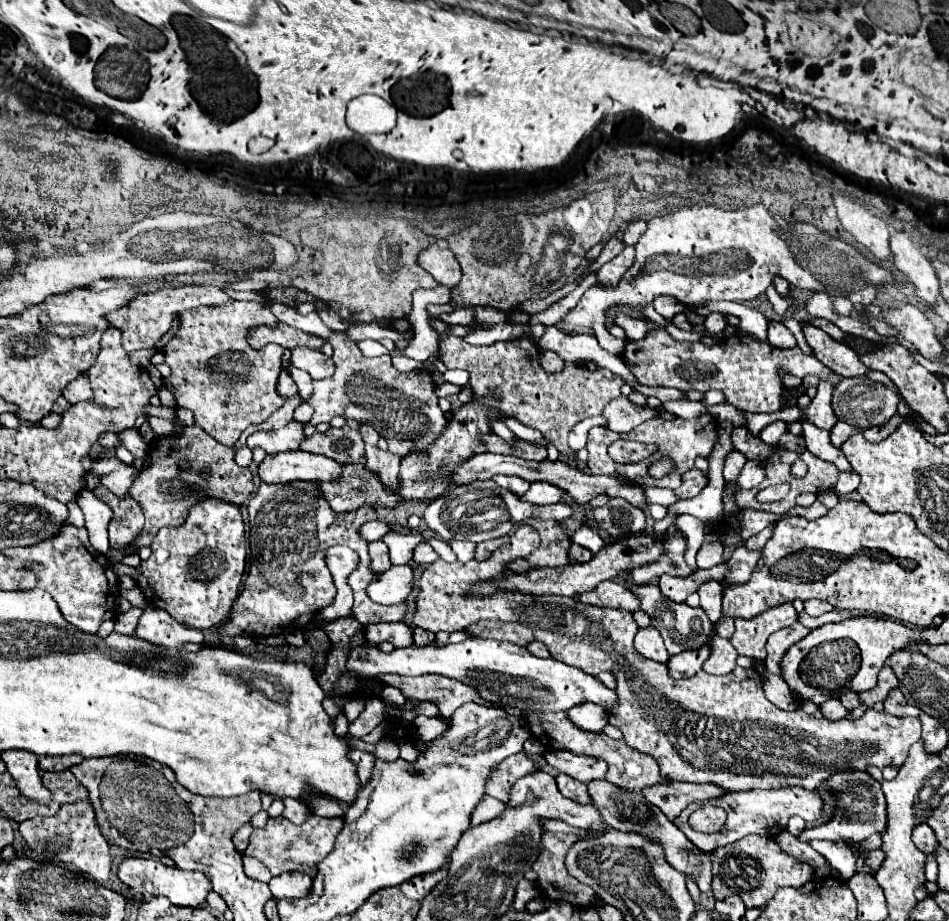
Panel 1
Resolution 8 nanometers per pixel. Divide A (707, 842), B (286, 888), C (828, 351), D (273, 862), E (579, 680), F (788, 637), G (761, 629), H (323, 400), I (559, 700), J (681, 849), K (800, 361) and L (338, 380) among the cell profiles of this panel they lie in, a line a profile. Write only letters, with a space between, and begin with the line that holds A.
A
B
C
D
E I
F
G
H L
J
K

